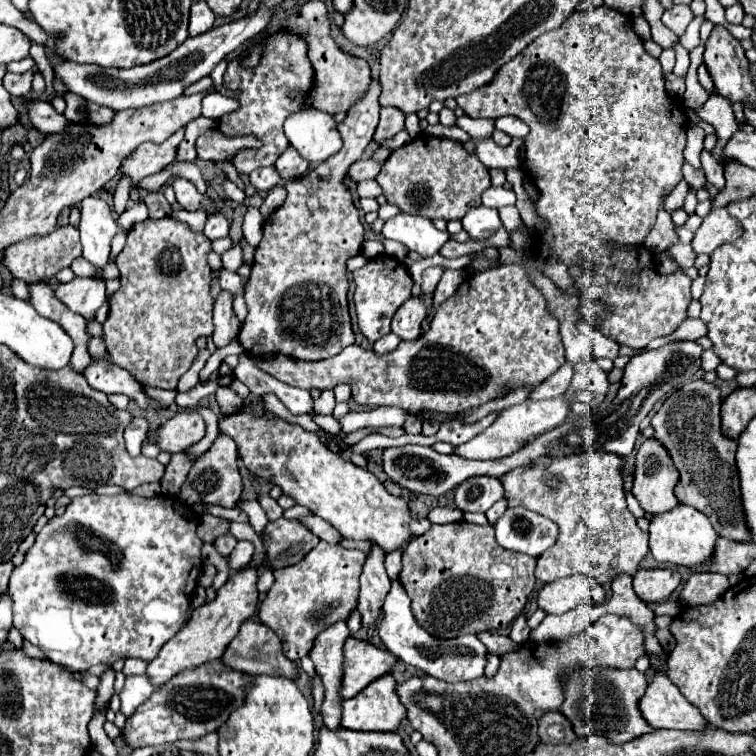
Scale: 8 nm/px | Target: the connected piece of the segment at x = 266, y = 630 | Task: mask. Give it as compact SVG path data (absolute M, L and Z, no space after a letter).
M250 619L244 621L244 625L240 627L240 633L228 645L226 653L222 655L222 661L226 665L230 665L232 669L238 669L238 671L244 671L244 673L250 673L250 675L254 675L254 673L274 675L274 677L282 675L282 677L288 677L292 681L296 681L298 675L300 675L298 665L284 657L282 645L280 645L280 639L276 637L276 633L270 627L266 627L266 625L258 623L258 621L250 621Z

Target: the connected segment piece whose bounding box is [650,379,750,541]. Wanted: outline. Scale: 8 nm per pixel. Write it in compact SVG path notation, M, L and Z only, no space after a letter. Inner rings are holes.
M704 379L690 381L682 389L674 391L664 401L664 405L656 411L656 415L650 421L650 425L654 427L652 437L666 447L668 455L672 457L672 461L680 473L680 481L674 487L676 499L684 505L692 505L698 511L702 511L712 521L712 527L718 531L720 537L728 537L732 541L750 541L748 527L744 525L744 511L740 509L740 487L738 487L740 483L738 483L738 473L736 473L736 463L734 463L736 441L722 435L720 403L722 403L720 389L714 383L708 383Z

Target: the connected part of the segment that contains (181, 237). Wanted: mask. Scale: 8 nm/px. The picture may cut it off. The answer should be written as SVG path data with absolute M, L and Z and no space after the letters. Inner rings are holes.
M164 217L164 219L146 219L142 223L136 223L132 225L132 229L128 231L128 241L126 241L126 247L124 251L118 255L118 269L122 273L120 277L120 289L108 299L108 305L110 305L110 313L108 313L108 319L104 323L104 341L106 341L106 347L110 351L110 359L124 367L126 371L130 371L134 375L134 379L142 385L148 385L148 387L160 387L160 389L176 389L178 385L178 379L190 369L196 353L198 353L198 347L196 347L196 339L200 335L212 335L212 295L210 295L210 283L212 283L212 271L210 271L210 265L208 265L208 251L212 249L210 247L212 243L208 241L208 237L204 233L196 233L192 231L186 223L178 221L178 219L172 219L172 217Z

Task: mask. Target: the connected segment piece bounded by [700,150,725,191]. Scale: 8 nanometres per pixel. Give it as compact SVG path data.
M702 150L700 160L702 168L705 171L706 178L708 179L707 181L715 187L718 187L718 191L721 191L725 185L723 166L718 165L711 153L706 150Z

